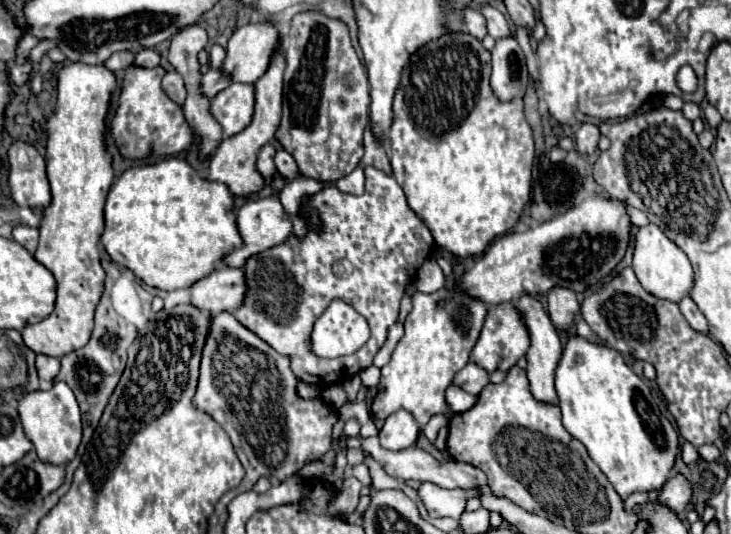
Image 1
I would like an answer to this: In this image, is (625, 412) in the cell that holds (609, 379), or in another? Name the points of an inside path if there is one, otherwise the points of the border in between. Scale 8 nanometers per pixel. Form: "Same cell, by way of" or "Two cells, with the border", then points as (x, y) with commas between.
Same cell, by way of (616, 393)

